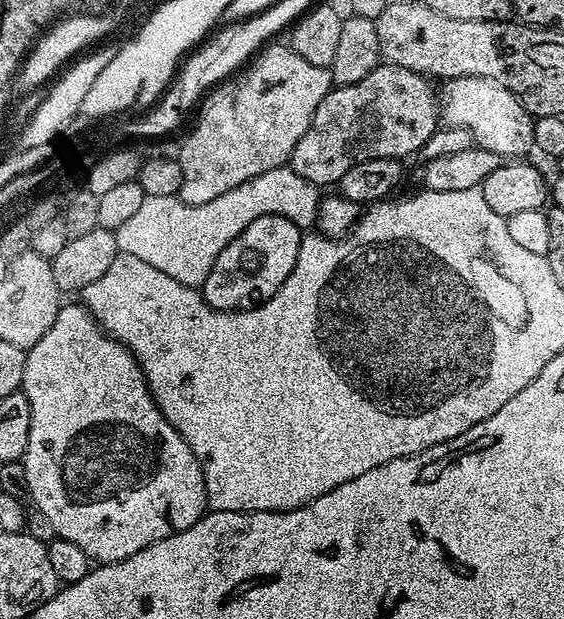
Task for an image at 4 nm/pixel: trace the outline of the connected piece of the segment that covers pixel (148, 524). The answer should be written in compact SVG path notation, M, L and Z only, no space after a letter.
M78 302L75 303L69 304L68 307L67 304L60 306L57 317L53 325L49 325L45 337L41 337L41 341L37 341L37 345L29 349L21 388L23 396L29 401L29 443L21 461L25 465L27 495L35 502L32 503L34 510L40 511L47 518L58 538L73 541L73 545L85 549L91 560L102 565L116 563L125 557L133 557L133 553L141 553L145 545L153 545L165 537L176 535L178 531L189 529L189 525L196 523L208 510L207 494L203 470L193 449L189 449L185 437L181 437L181 433L177 433L177 429L173 429L173 425L169 425L169 421L161 413L161 409L151 395L151 390L147 388L147 382L135 359L135 354L125 344L111 338L95 322L86 307Z

